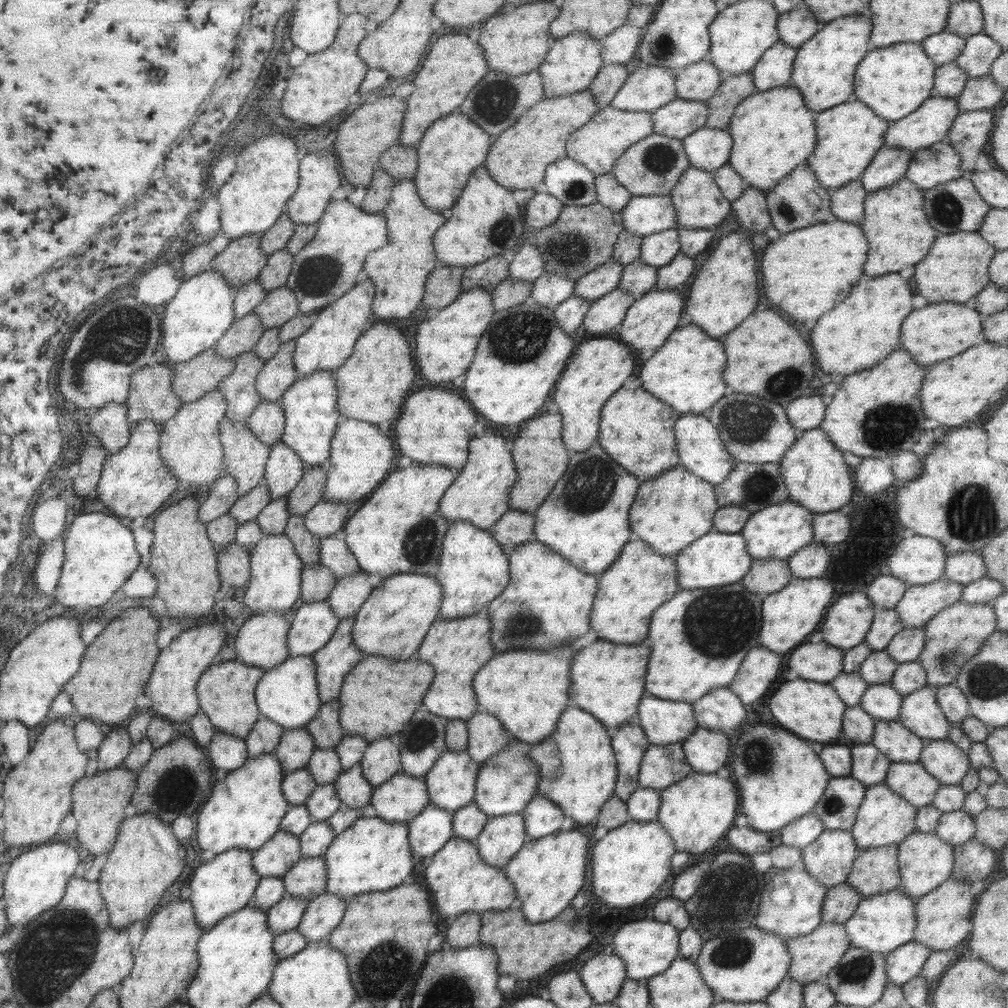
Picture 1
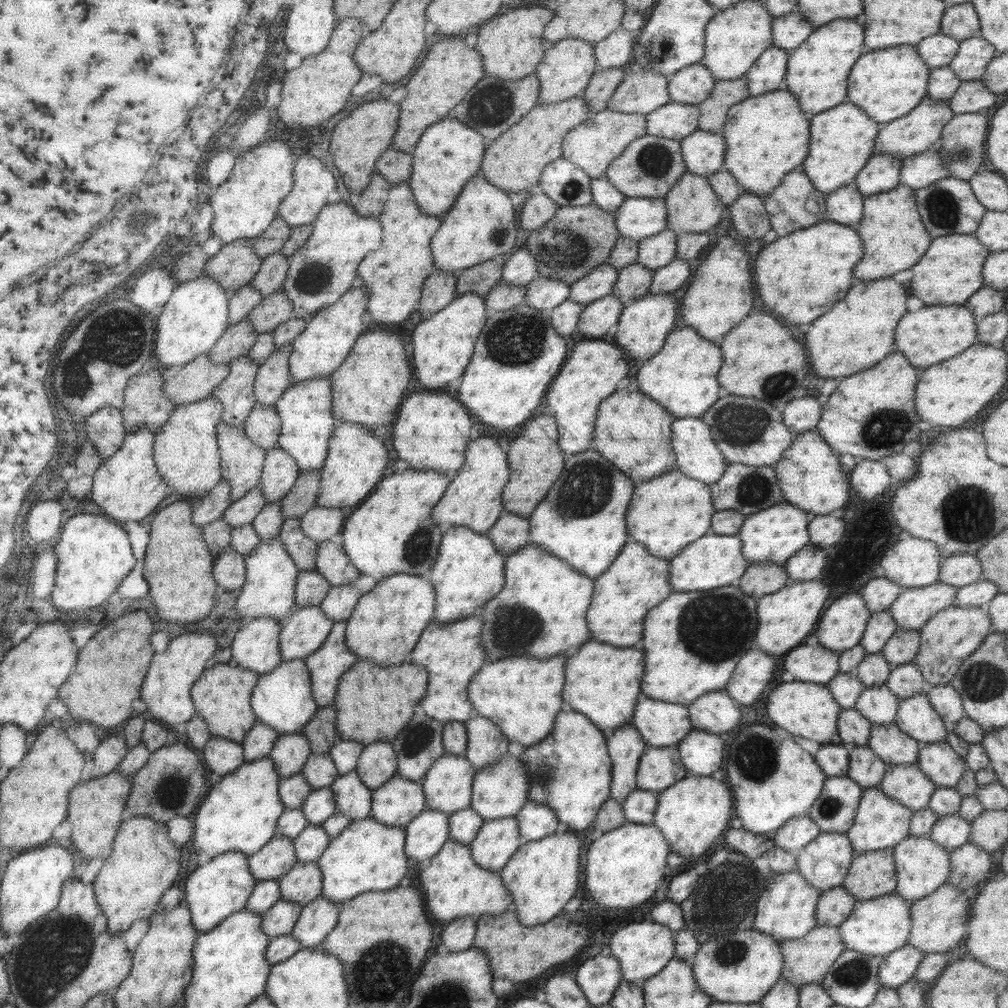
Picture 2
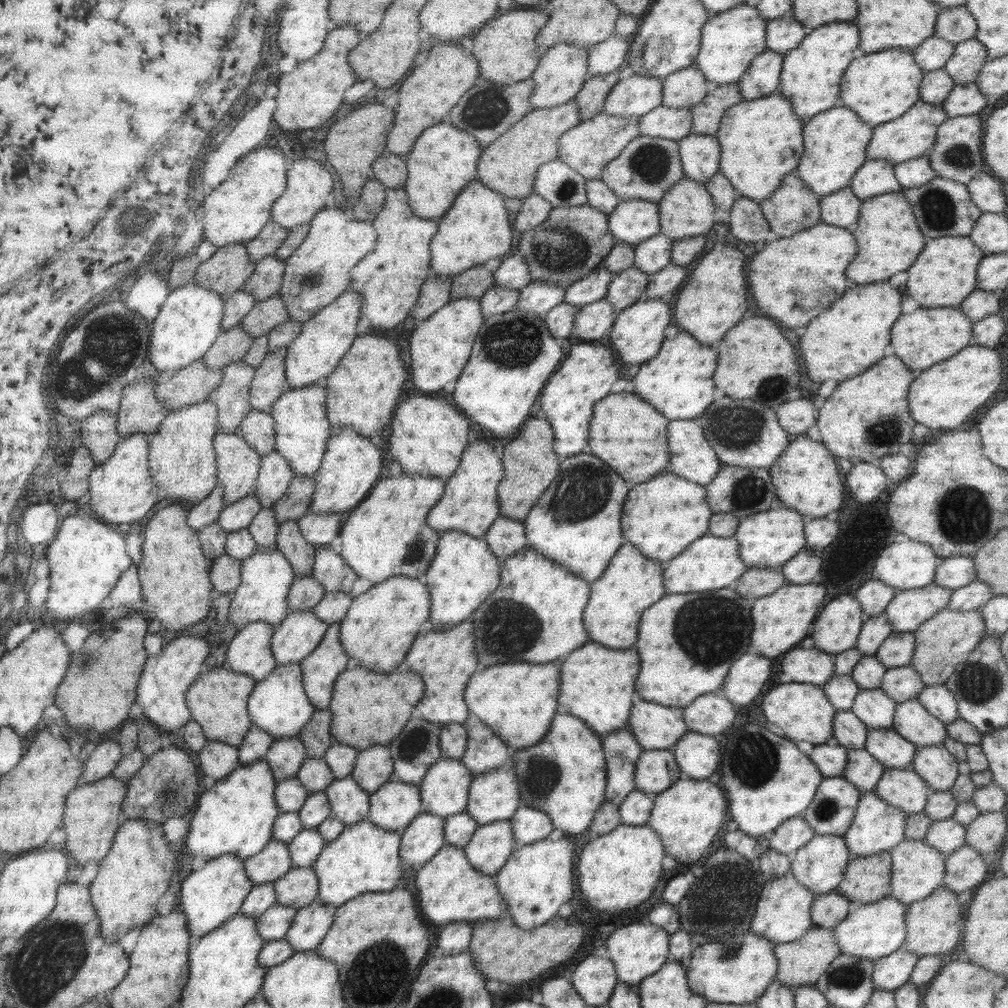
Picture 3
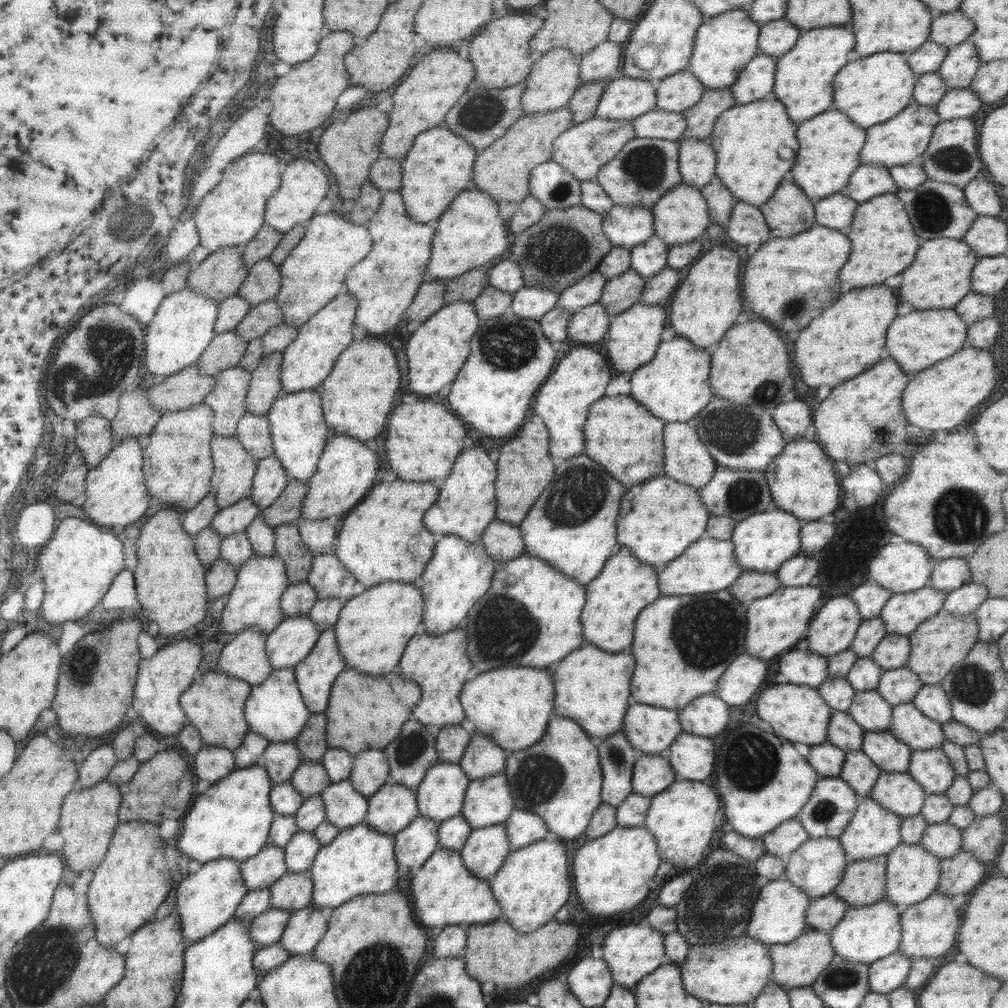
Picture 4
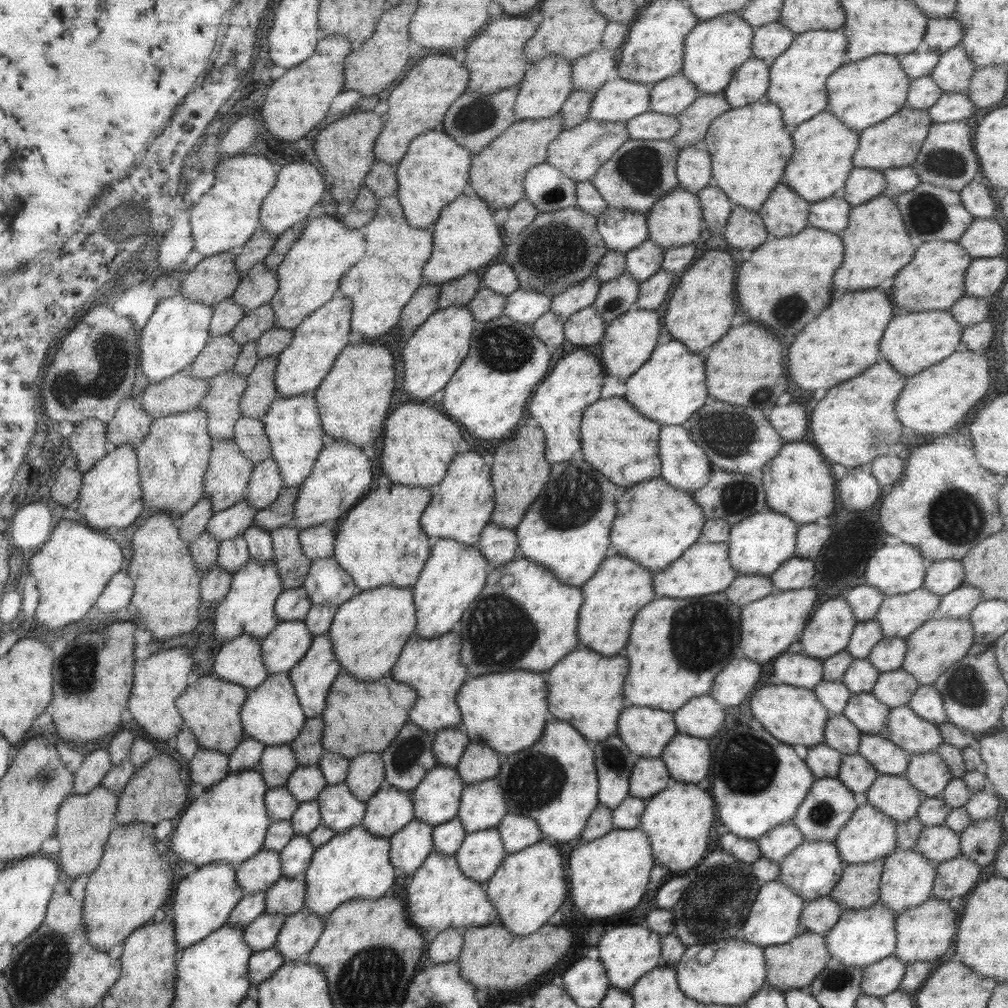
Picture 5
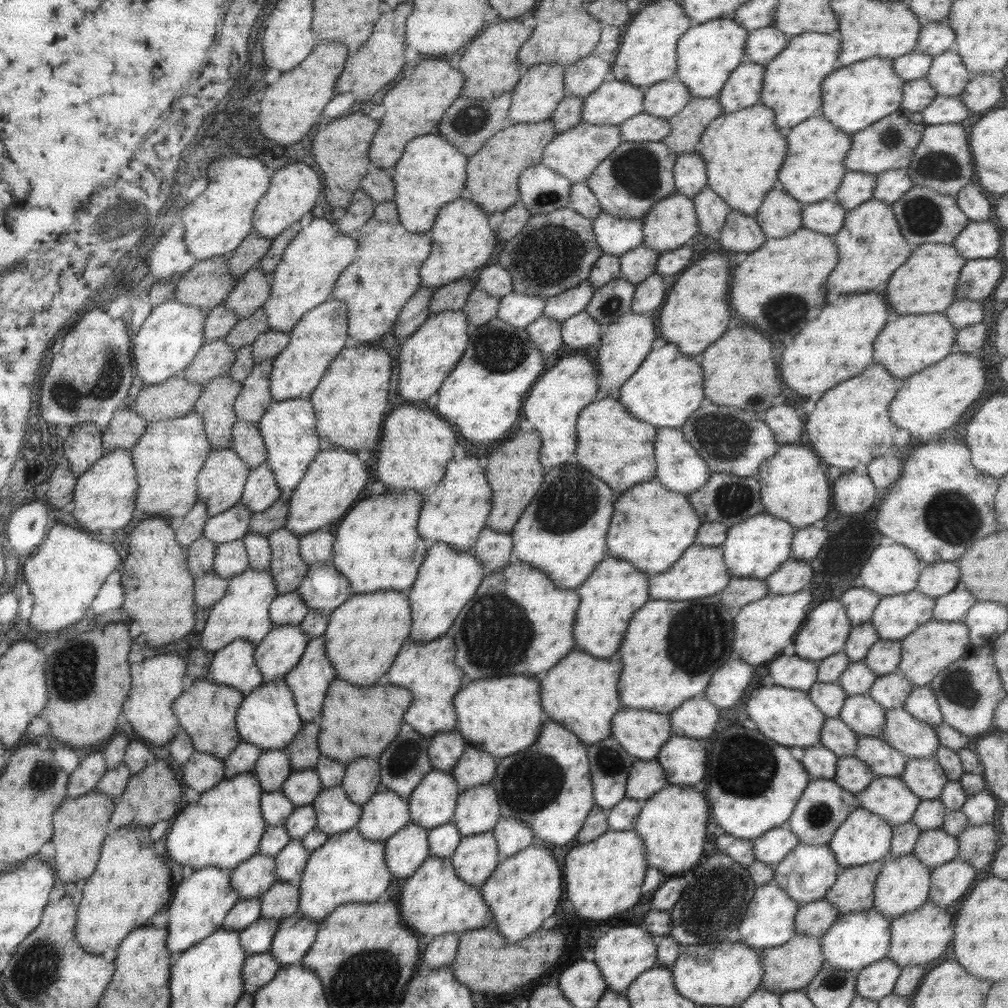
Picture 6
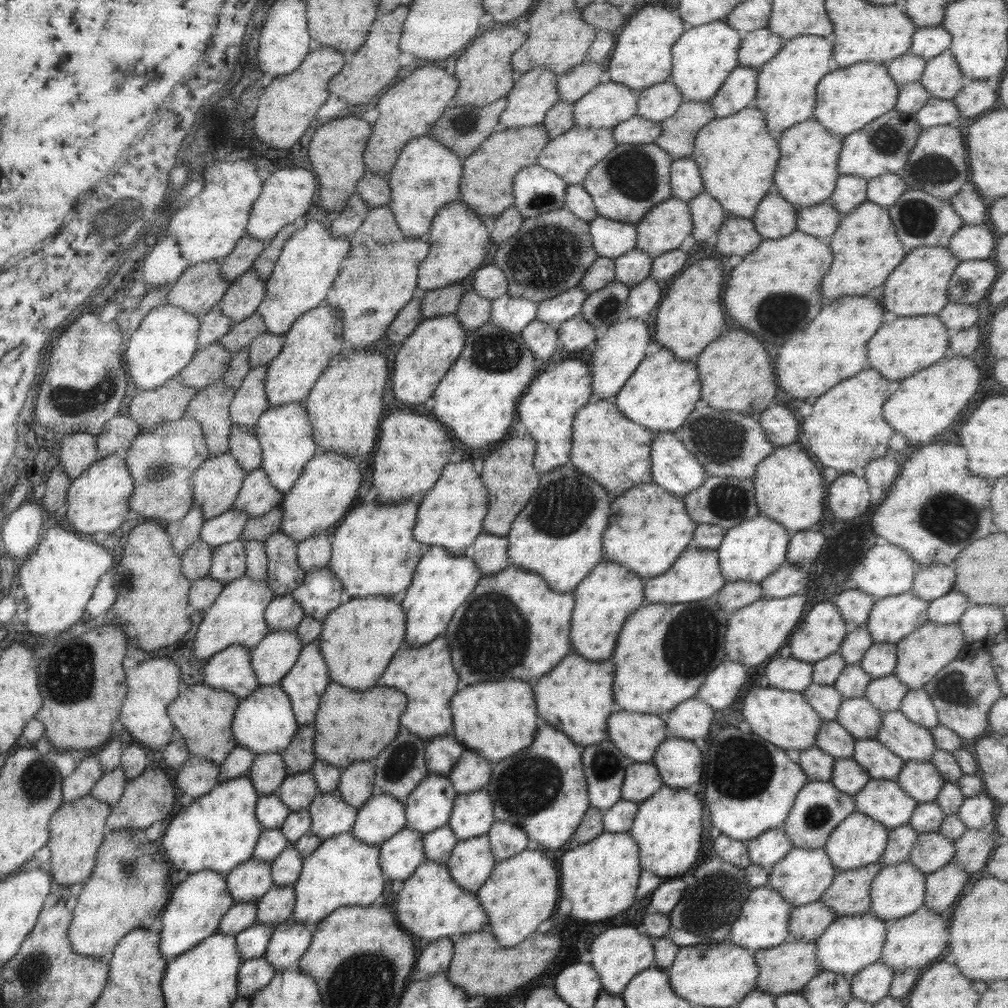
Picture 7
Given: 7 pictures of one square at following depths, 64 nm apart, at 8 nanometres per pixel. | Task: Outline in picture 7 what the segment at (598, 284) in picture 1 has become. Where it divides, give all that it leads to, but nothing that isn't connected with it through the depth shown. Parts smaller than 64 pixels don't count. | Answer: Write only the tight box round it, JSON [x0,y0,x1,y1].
[534,286,587,328]

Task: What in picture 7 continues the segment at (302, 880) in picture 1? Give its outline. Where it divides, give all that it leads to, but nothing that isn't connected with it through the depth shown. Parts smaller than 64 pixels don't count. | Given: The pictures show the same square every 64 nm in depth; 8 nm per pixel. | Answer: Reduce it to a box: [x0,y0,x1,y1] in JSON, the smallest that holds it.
[255,886,295,927]

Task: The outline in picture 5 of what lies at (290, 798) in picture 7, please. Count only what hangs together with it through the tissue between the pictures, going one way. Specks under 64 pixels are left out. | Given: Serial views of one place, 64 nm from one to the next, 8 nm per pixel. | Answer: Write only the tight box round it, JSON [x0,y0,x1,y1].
[283,766,326,803]

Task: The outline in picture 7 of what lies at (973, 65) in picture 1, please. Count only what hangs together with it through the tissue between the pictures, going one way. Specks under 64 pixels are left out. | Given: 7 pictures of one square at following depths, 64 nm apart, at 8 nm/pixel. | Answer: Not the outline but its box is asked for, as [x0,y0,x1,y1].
[917,49,967,100]

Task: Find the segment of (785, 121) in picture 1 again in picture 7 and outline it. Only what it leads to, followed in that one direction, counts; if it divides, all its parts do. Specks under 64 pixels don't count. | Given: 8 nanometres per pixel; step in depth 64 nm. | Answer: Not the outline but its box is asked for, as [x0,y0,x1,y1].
[688,106,779,220]

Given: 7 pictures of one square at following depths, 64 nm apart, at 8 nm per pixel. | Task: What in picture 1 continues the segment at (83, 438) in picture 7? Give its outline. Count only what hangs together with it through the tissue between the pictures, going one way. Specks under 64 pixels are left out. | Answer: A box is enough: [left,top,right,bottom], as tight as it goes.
[89,404,130,455]

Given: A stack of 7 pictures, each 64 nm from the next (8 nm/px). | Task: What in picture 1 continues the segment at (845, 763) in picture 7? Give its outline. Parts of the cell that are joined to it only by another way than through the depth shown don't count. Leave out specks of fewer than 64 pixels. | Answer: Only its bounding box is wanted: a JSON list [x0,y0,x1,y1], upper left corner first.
[849,743,890,786]

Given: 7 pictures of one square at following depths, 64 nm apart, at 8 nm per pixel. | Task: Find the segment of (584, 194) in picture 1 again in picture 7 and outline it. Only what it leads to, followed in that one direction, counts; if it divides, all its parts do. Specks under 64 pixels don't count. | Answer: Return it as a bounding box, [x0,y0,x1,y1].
[511,165,567,219]

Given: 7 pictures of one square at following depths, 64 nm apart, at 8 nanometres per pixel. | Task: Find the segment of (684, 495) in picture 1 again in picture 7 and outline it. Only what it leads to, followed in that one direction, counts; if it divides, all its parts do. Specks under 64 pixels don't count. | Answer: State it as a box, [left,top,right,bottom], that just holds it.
[601,483,693,580]

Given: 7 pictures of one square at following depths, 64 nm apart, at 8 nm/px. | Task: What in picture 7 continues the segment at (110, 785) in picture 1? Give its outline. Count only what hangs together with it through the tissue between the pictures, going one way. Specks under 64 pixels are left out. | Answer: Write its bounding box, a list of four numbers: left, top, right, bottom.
[46,794,111,889]

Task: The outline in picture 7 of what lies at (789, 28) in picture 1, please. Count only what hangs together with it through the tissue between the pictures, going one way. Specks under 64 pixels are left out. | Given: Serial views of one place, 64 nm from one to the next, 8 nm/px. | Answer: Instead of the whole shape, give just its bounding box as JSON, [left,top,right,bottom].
[737,28,783,70]

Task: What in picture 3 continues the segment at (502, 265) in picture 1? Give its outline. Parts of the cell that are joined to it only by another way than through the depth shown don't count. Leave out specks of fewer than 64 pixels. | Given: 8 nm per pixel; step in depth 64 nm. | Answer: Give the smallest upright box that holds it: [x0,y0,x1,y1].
[450,264,493,300]

